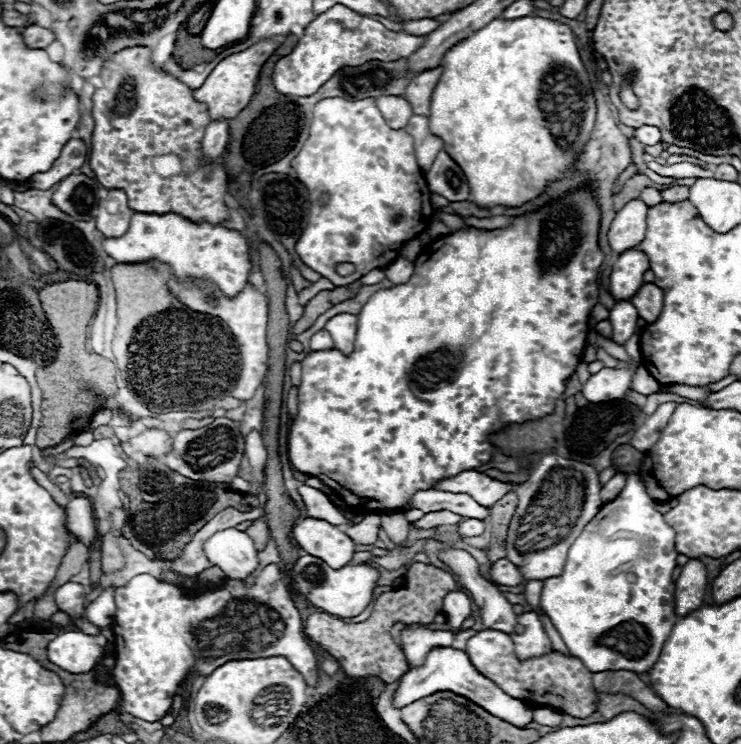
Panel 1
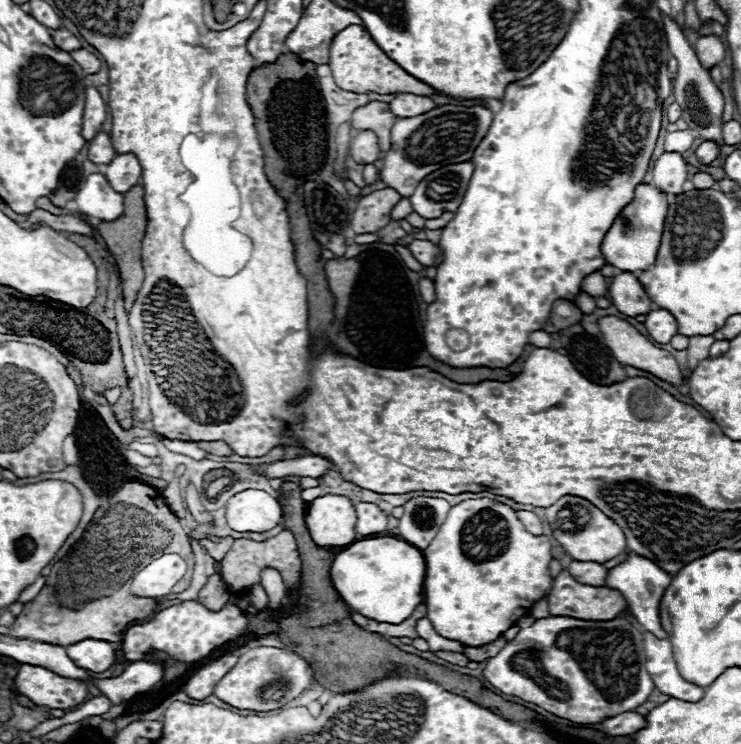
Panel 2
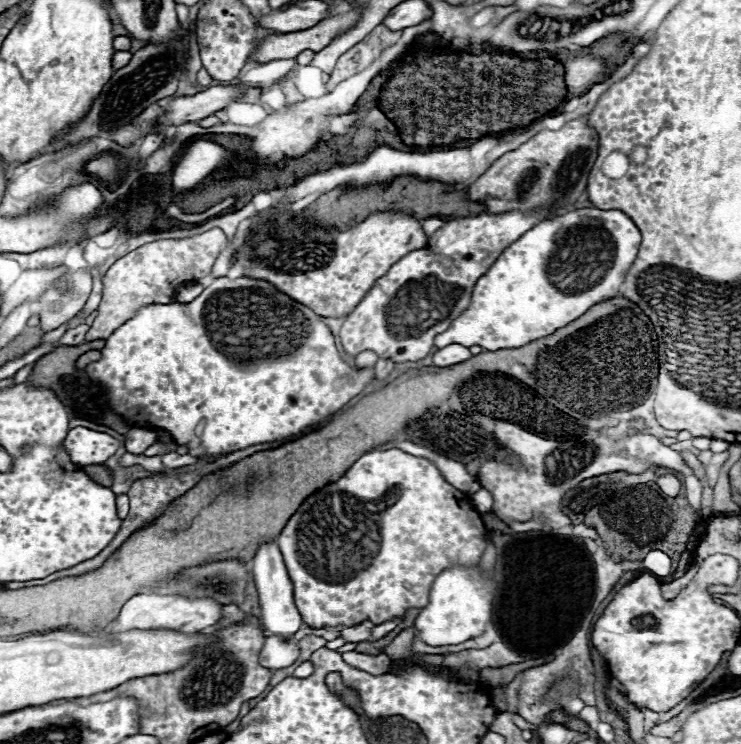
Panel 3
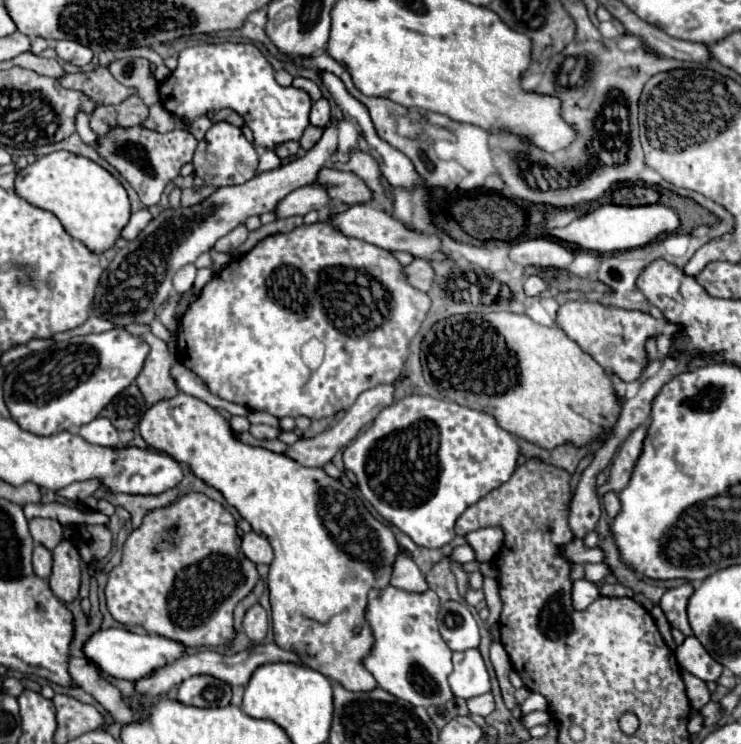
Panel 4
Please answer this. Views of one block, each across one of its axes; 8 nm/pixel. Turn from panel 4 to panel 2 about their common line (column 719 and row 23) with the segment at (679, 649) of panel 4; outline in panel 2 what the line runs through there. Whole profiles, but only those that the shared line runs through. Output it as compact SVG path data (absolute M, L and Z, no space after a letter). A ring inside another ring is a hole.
M662 14L662 22L664 22L664 32L668 38L668 48L674 54L674 58L678 60L678 72L672 84L672 92L676 102L682 108L682 120L688 124L688 128L696 130L700 138L704 140L714 140L714 142L722 142L722 110L724 110L724 96L722 92L716 88L716 84L710 78L710 72L702 68L702 64L698 62L696 52L692 50L692 46L688 44L682 28L670 20L666 14Z

